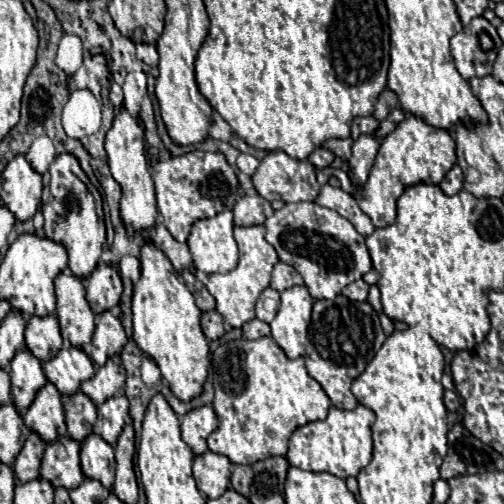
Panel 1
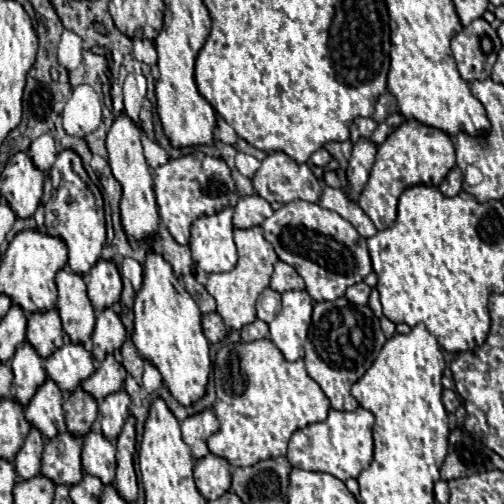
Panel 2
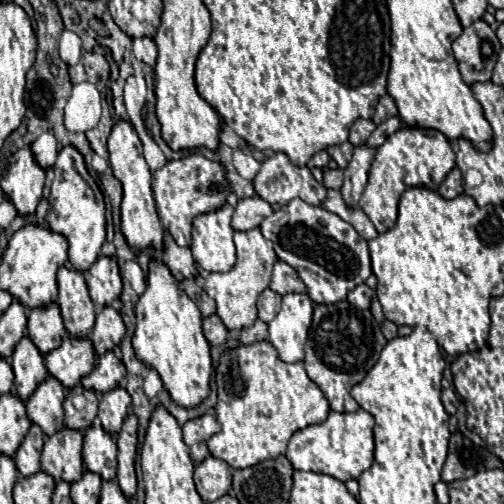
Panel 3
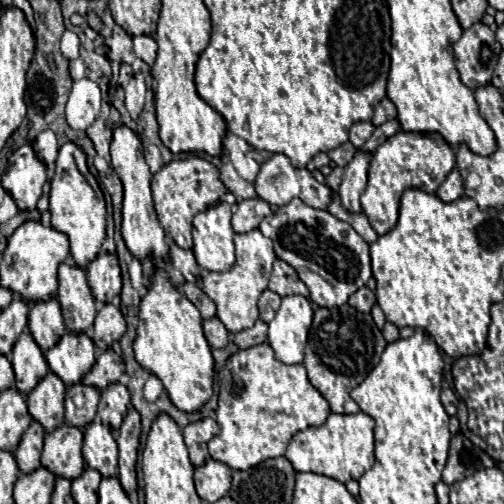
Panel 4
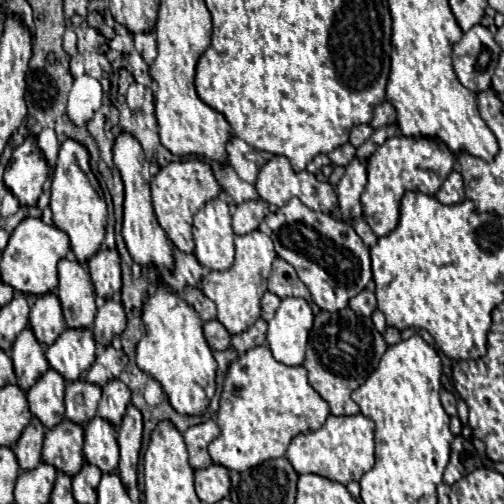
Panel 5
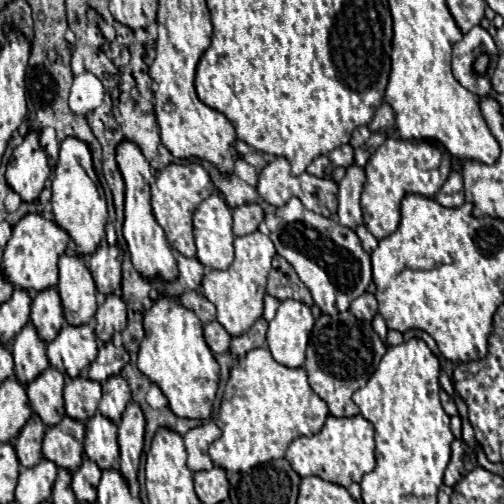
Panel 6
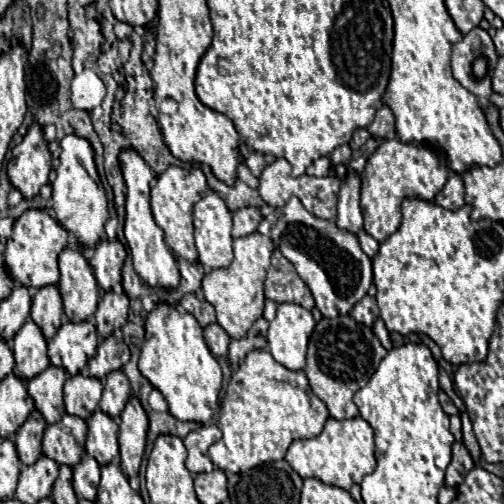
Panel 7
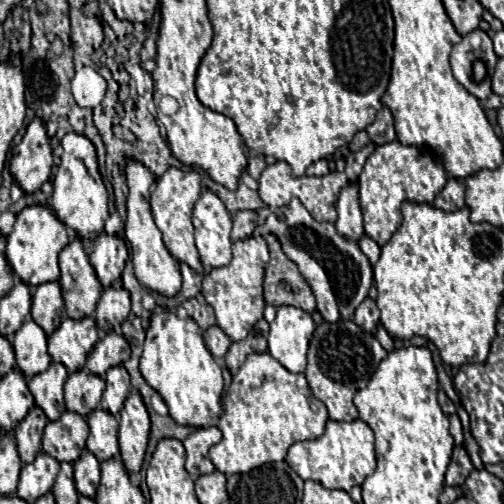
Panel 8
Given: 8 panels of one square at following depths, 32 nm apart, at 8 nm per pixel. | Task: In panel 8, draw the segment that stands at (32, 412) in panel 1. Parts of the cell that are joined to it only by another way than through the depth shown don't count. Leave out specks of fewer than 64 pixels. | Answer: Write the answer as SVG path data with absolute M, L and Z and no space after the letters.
M50 364L48 370L32 376L28 380L28 388L36 400L36 406L42 408L48 420L58 420L64 408L62 386L68 378L68 372L62 364Z

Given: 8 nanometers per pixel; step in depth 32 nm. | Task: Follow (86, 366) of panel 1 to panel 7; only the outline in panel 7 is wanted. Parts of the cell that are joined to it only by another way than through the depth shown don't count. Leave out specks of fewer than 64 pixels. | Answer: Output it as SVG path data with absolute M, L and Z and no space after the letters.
M64 322L56 336L48 340L48 358L52 366L64 368L70 376L82 372L96 354L98 334L92 322Z

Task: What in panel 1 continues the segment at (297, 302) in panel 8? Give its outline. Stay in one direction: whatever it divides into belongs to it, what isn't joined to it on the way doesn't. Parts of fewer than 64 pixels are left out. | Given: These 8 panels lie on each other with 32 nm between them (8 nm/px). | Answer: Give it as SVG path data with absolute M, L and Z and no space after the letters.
M276 262L274 264L274 270L272 270L272 282L270 286L278 292L286 290L286 288L292 288L292 286L298 286L302 284L302 276L296 272L296 268L292 268L290 264L286 262Z

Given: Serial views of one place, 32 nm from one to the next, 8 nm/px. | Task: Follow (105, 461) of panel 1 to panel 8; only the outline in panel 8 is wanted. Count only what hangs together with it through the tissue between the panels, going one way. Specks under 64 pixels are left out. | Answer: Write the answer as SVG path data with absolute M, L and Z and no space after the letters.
M96 408L88 418L90 434L86 440L86 450L92 452L100 462L110 460L112 456L118 456L118 422L116 418L102 410Z

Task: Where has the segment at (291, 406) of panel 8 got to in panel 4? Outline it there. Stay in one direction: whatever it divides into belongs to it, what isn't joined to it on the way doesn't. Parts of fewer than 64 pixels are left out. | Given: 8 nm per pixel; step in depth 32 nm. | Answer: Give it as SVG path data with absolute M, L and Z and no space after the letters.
M256 344L252 348L238 350L232 356L228 356L218 372L218 384L220 394L218 394L216 420L220 424L220 432L208 442L208 450L214 460L228 464L232 470L248 470L268 458L282 456L286 452L290 438L296 432L306 430L308 426L322 426L330 414L326 398L310 384L306 368L302 364L288 366L276 360L270 344Z

